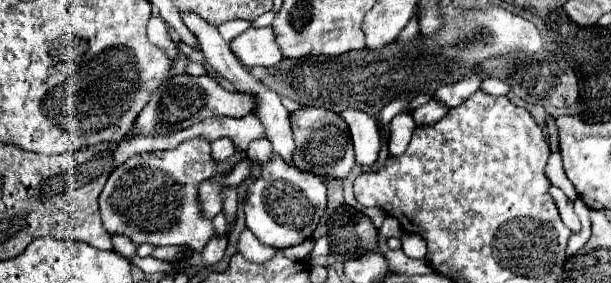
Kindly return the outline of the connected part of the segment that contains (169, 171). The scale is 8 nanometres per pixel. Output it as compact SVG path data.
M196 138L180 144L174 150L144 152L132 156L128 166L110 174L100 194L100 214L104 228L110 234L130 236L144 244L188 244L200 252L212 238L212 222L202 218L196 200L198 184L214 174L214 160L210 158L210 142Z

